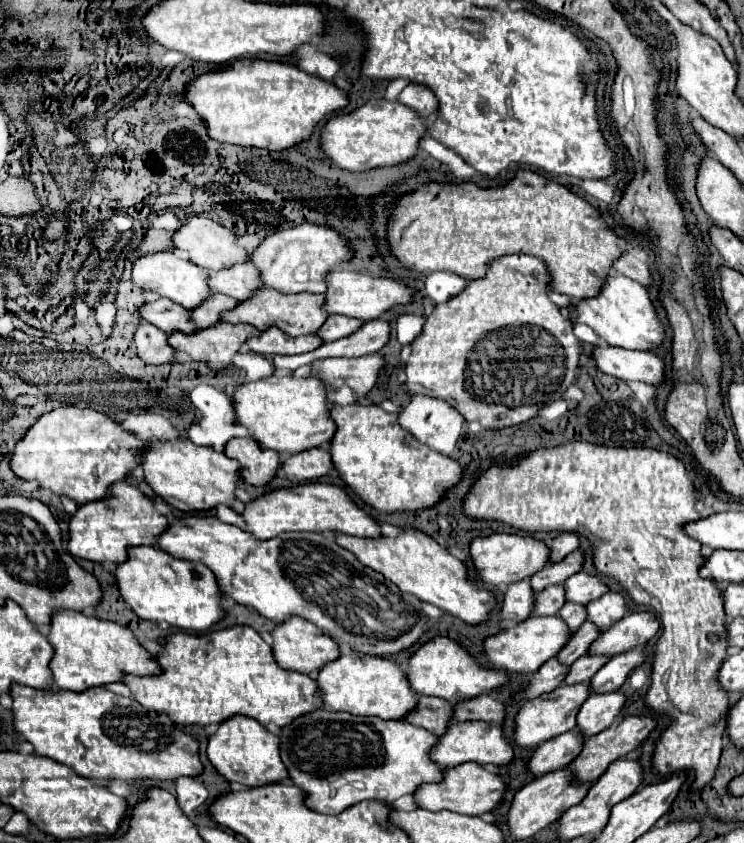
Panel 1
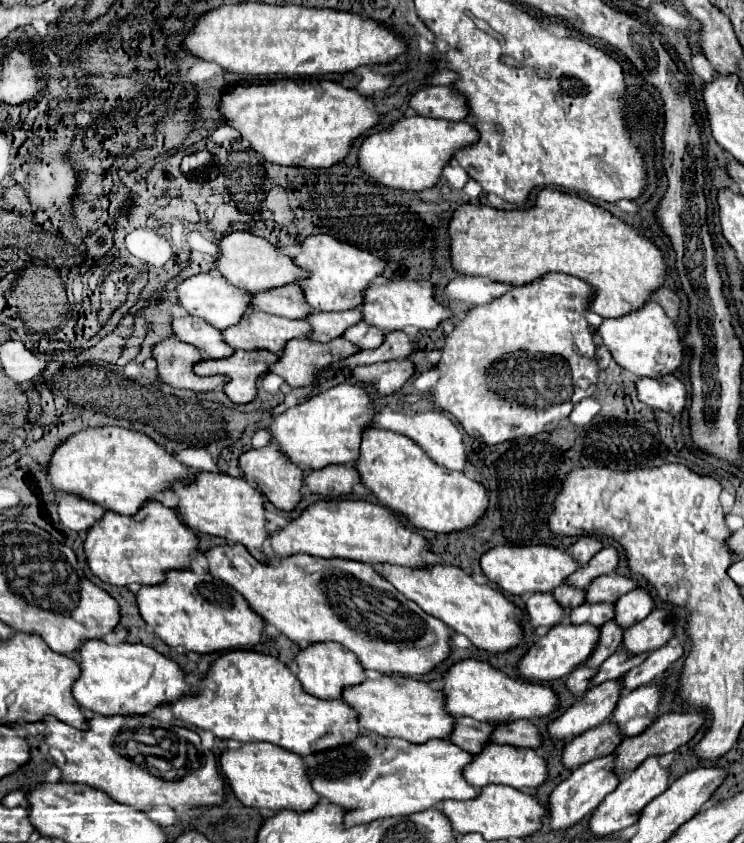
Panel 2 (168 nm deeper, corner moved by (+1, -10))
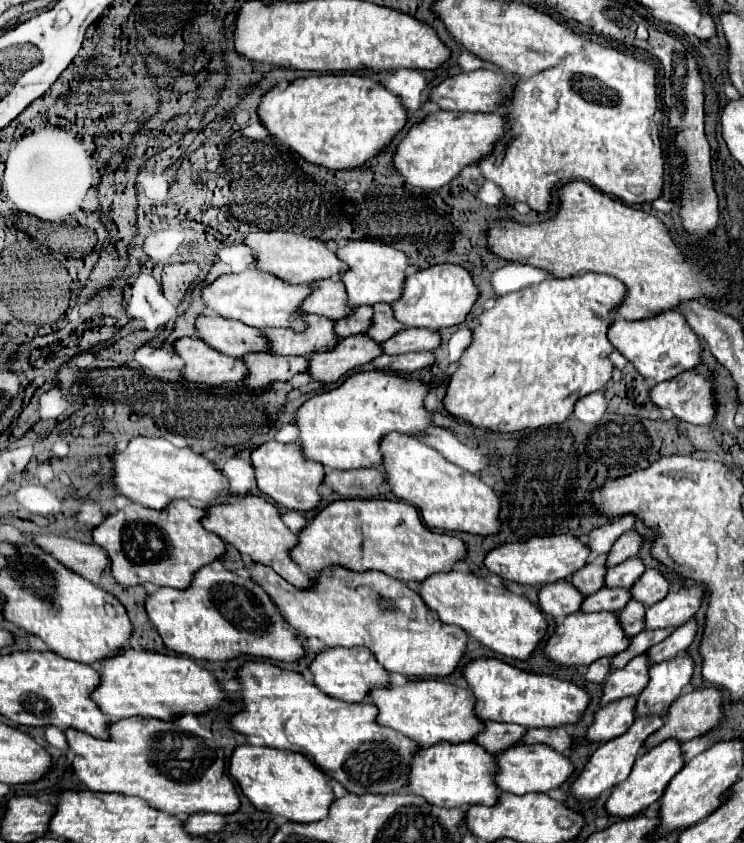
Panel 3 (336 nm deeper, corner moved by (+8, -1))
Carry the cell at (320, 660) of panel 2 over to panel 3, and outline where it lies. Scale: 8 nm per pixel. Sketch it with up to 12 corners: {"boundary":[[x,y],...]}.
{"boundary":[[367,647],[323,649],[309,663],[329,697],[359,703],[389,685]]}

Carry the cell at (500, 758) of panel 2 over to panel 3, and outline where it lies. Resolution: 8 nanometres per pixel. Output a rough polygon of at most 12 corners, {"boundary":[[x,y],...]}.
{"boundary":[[545,745],[495,755],[495,783],[523,795],[559,787],[569,759]]}

